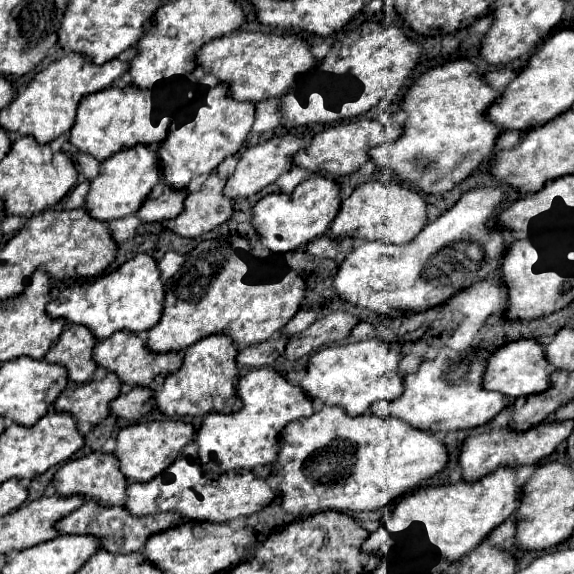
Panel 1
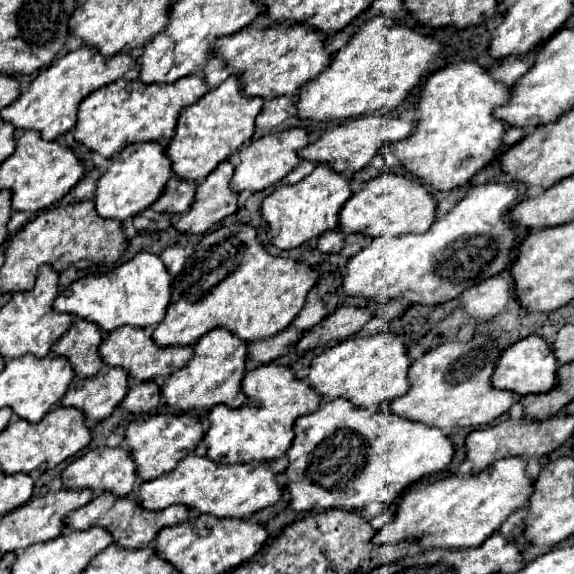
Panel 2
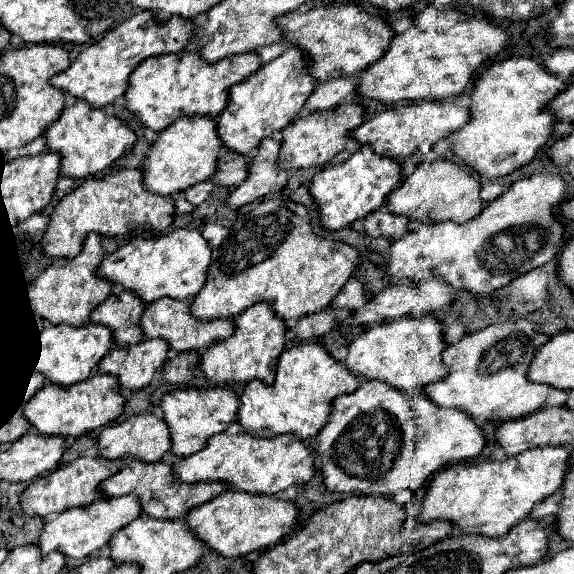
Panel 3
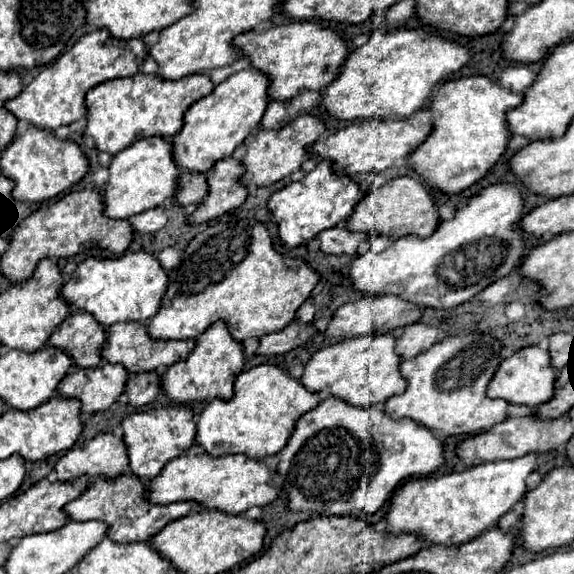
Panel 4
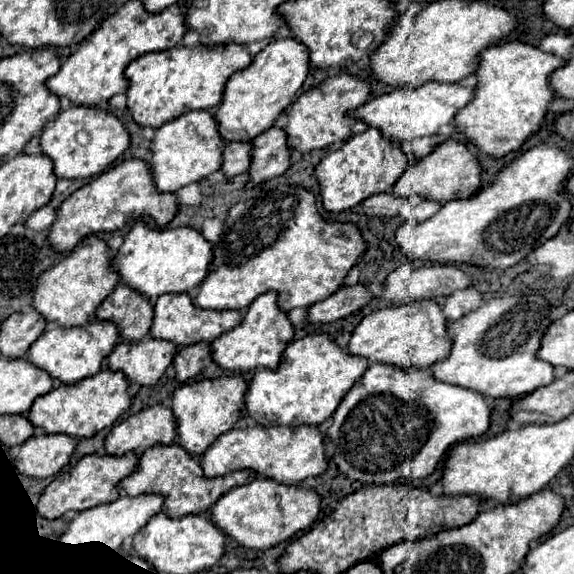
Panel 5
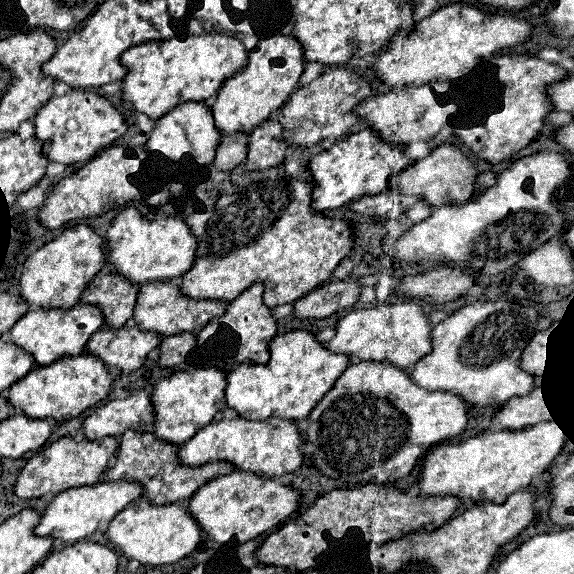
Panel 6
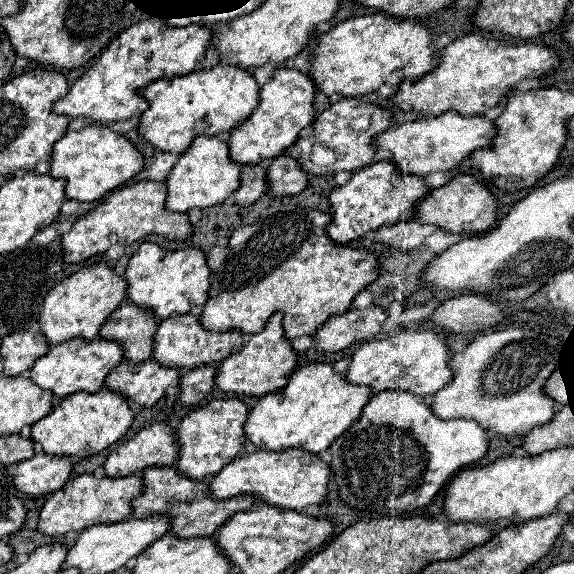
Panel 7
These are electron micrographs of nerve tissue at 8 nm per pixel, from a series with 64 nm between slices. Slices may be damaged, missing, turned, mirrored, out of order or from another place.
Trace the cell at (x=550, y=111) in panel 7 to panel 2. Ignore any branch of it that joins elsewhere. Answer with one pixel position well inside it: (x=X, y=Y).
(x=457, y=134)

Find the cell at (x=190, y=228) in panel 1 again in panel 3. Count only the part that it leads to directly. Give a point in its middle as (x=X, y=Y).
(x=266, y=176)

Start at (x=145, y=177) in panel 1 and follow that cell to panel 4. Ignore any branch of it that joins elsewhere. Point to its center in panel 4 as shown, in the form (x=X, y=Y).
(x=145, y=175)

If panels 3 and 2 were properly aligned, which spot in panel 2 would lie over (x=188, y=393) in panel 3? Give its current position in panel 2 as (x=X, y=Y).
(x=160, y=416)

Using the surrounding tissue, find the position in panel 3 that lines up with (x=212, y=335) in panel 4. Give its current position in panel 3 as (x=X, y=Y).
(x=261, y=311)

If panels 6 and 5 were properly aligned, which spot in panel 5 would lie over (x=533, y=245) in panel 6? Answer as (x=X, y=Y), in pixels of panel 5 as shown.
(x=553, y=232)

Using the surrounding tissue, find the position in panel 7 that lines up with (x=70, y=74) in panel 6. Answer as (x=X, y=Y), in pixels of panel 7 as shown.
(x=79, y=115)

